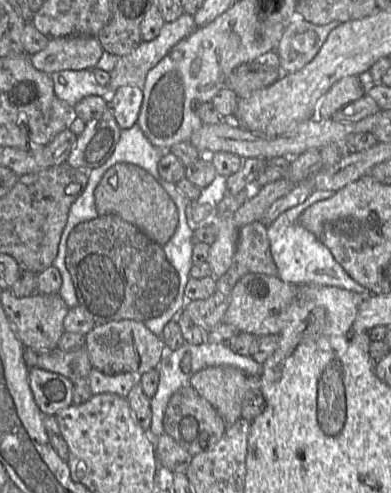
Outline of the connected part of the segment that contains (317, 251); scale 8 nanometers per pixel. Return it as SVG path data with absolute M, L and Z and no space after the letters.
M314 190L301 204L282 213L274 222L267 225L267 236L272 258L278 269L278 277L285 283L295 285L334 286L360 295L370 293L353 280L343 267L334 259L331 251L313 233L298 224L298 217L314 203L335 195L333 190Z

